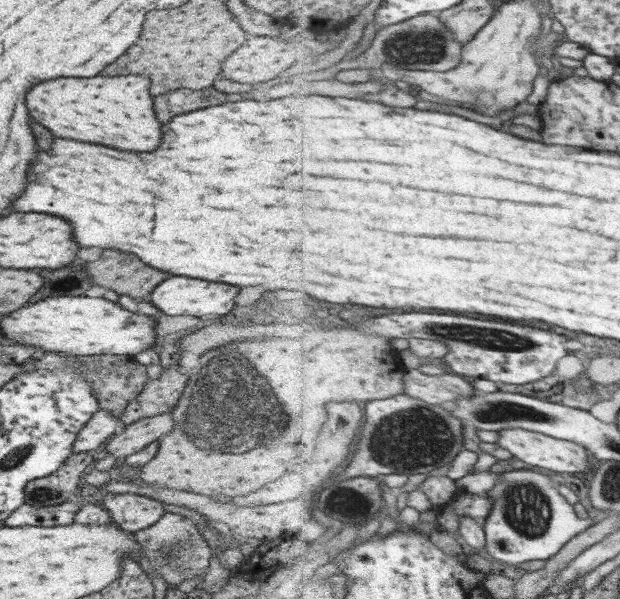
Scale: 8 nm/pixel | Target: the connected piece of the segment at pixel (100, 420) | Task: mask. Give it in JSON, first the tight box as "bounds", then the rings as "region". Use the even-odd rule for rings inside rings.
{"bounds":[72,410,119,452],"region":[[[99,410],[93,414],[84,427],[79,430],[72,452],[87,452],[105,444],[109,437],[115,434],[115,424],[119,416],[114,416],[106,410]]]}

